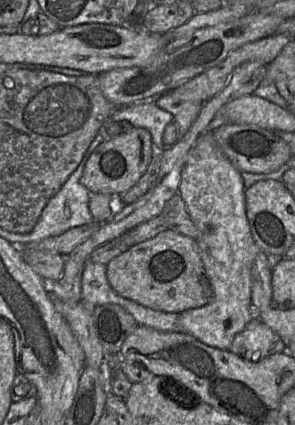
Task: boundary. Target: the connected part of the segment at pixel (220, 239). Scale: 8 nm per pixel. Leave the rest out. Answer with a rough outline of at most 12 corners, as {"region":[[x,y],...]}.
{"region":[[213,132],[178,192],[213,289],[178,331],[229,350],[256,317],[260,249],[241,171]]}

